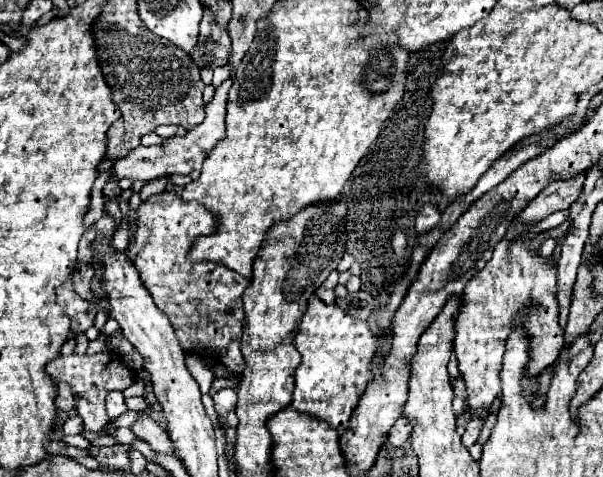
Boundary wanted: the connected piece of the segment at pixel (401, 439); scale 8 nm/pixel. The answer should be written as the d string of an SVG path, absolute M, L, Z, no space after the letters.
M400 416L388 432L388 442L392 446L402 446L408 438L410 438L410 422L404 416Z

